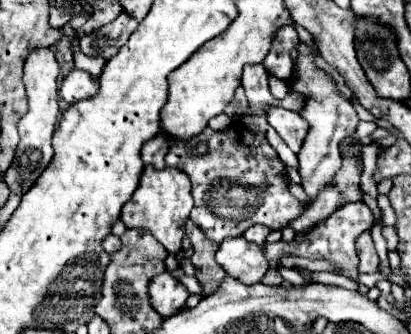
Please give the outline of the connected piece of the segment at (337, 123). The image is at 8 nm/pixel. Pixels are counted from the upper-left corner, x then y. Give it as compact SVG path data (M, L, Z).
M300 41L296 45L296 51L298 51L298 57L294 61L294 75L296 77L288 87L290 87L290 91L304 97L304 105L298 113L310 125L306 139L304 139L304 145L298 153L298 173L302 177L302 189L308 197L304 207L310 207L316 201L316 197L320 195L320 191L324 191L324 187L332 185L332 179L334 179L336 171L340 169L340 159L342 159L338 145L344 137L348 137L356 131L356 125L360 119L358 119L358 113L356 113L352 101L346 99L338 91L336 81L324 69L316 67L316 55L318 55L316 49L310 49L308 43Z

